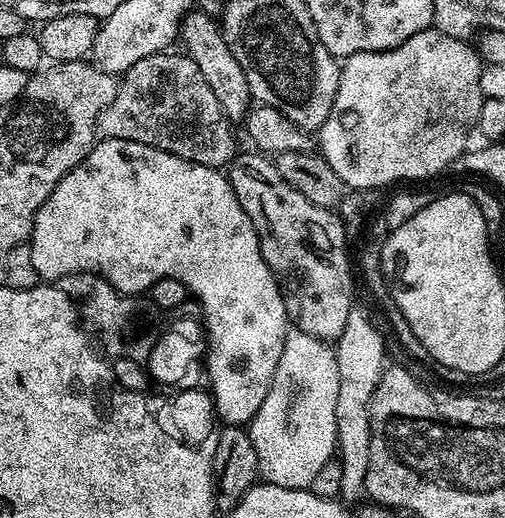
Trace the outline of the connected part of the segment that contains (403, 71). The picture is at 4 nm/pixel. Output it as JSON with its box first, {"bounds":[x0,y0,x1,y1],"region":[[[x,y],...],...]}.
{"bounds":[319,29,485,189],"region":[[[436,29],[420,31],[415,33],[415,37],[403,41],[397,47],[390,49],[390,51],[355,53],[348,56],[341,63],[339,89],[335,93],[335,99],[331,105],[327,121],[321,126],[319,132],[319,153],[327,161],[327,165],[331,165],[331,169],[335,169],[335,173],[339,173],[339,177],[345,182],[346,188],[360,189],[362,187],[372,187],[374,189],[382,189],[381,187],[387,186],[388,183],[397,183],[400,179],[425,179],[428,175],[439,174],[444,167],[451,166],[461,154],[461,158],[466,154],[467,148],[470,146],[470,144],[468,145],[469,130],[474,130],[477,127],[479,109],[485,100],[479,85],[483,60],[470,44],[468,47],[463,40],[457,38],[456,34],[448,35]]]}

